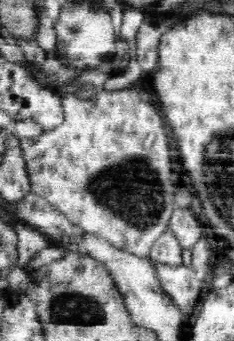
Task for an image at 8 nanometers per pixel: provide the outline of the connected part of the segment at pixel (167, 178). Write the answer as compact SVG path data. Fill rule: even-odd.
M131 87L108 92L104 89L97 92L93 98L89 100L81 100L75 98L74 94L67 95L62 100L62 108L64 109L64 120L60 126L54 130L45 131L37 140L22 138L21 148L25 152L25 161L27 161L27 169L29 170L29 179L31 179L32 190L44 196L53 206L56 206L71 222L79 225L81 229L89 232L103 240L108 241L117 249L125 249L128 253L138 257L149 257L150 250L154 246L156 239L168 230L168 220L171 212L175 209L173 206L173 194L175 194L175 186L179 186L181 182L175 182L175 166L171 164L171 154L169 154L169 132L165 126L165 120L161 116L161 112L143 100L143 94L138 88ZM95 156L115 156L109 164L105 164L101 168L101 172L93 172L93 158Z

